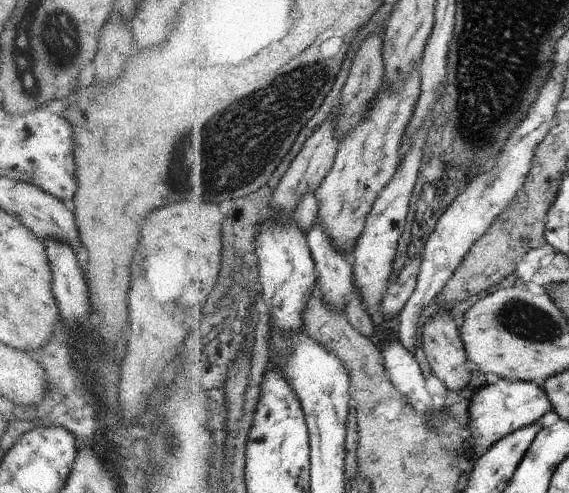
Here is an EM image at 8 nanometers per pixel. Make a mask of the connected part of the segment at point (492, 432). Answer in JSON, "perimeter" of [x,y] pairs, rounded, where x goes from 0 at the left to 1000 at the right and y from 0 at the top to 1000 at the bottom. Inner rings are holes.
{"perimeter":[[[877,769],[868,779],[849,779],[830,793],[819,842],[824,848],[822,860],[815,866],[817,882],[812,897],[812,921],[821,921],[831,931],[845,917],[865,909],[868,901],[912,874],[917,866],[931,864],[946,856],[960,836],[972,832],[968,811],[963,811],[961,795],[938,775],[896,775],[896,769]]]}

